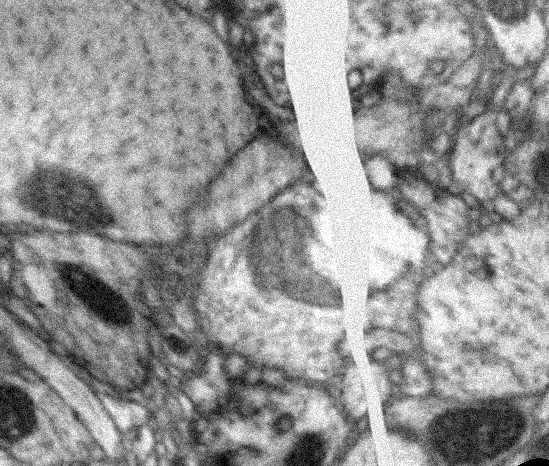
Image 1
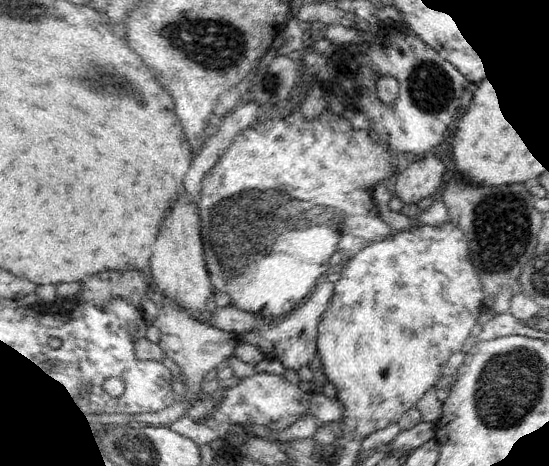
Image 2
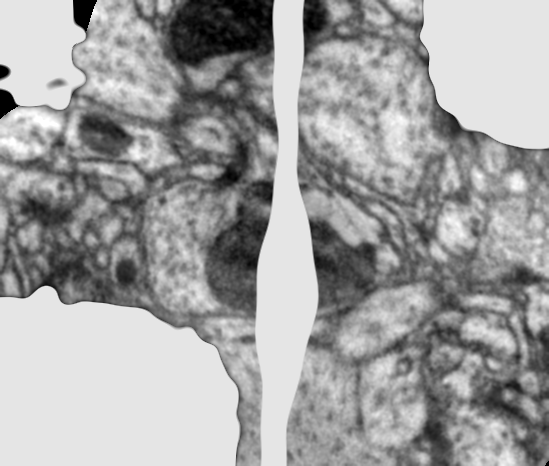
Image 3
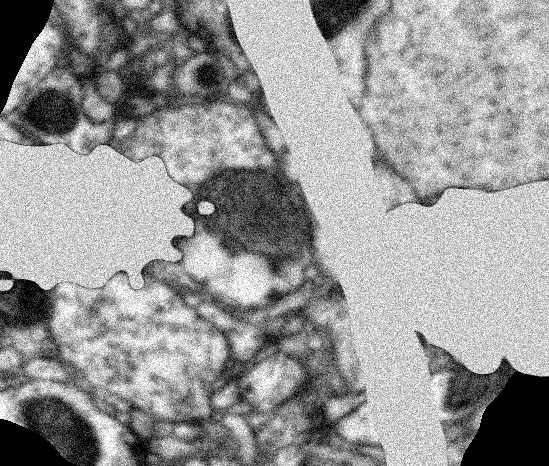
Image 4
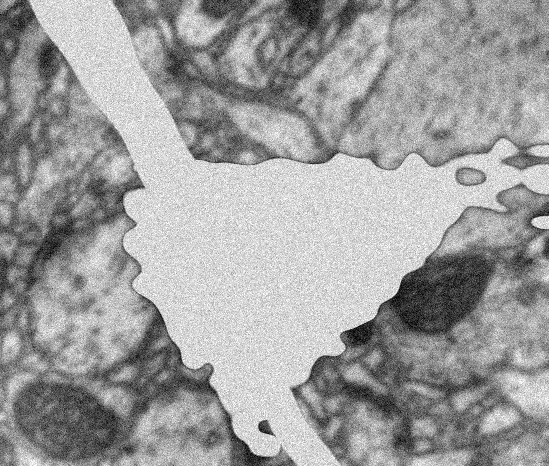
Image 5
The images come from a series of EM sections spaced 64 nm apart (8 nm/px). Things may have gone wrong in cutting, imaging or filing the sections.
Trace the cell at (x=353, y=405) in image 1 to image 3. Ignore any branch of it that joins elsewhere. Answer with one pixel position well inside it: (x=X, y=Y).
(x=209, y=133)

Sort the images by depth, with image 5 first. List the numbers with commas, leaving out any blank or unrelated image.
5, 3, 4, 2, 1

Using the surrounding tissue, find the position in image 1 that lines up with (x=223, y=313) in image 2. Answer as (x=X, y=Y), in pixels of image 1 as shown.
(x=376, y=176)

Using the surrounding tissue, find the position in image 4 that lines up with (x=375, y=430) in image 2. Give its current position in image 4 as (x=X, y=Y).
(x=195, y=425)

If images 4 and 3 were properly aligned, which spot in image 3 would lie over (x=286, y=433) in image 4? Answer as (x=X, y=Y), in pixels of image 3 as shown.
(x=510, y=238)

